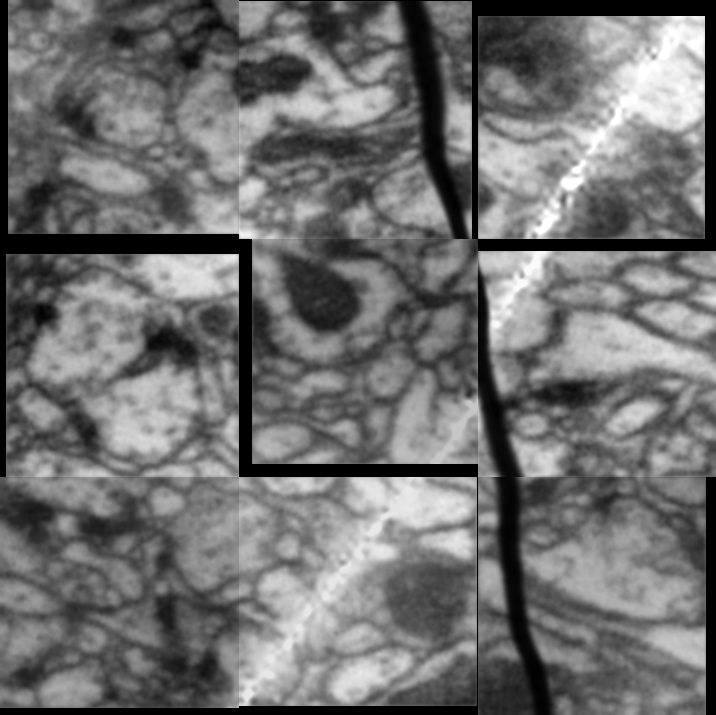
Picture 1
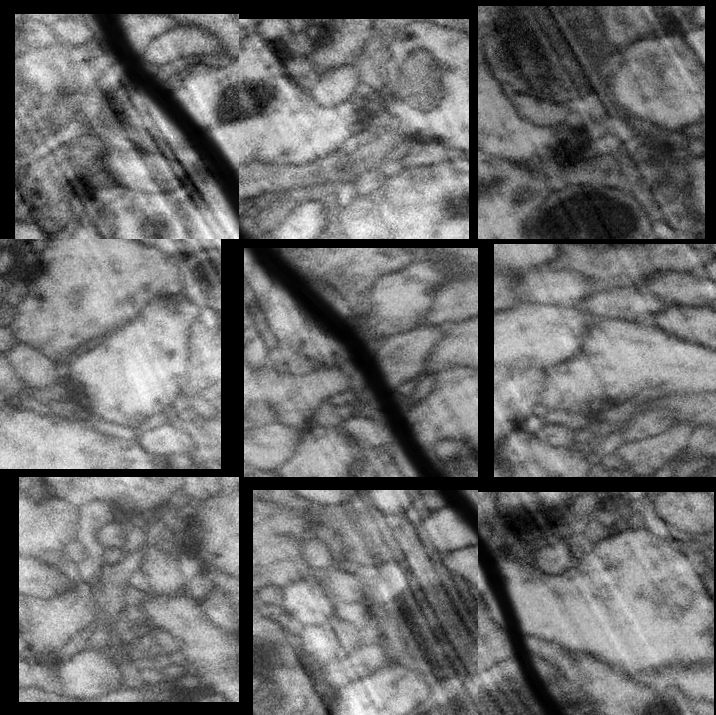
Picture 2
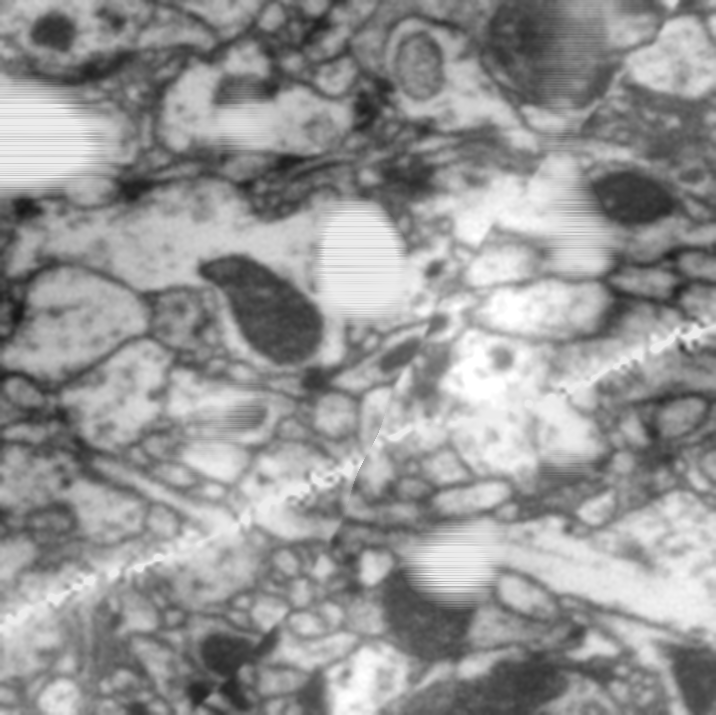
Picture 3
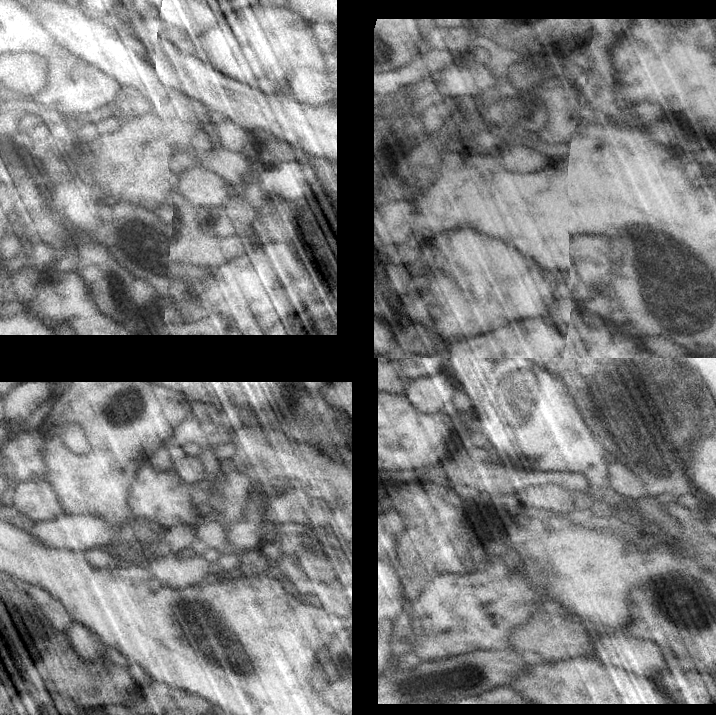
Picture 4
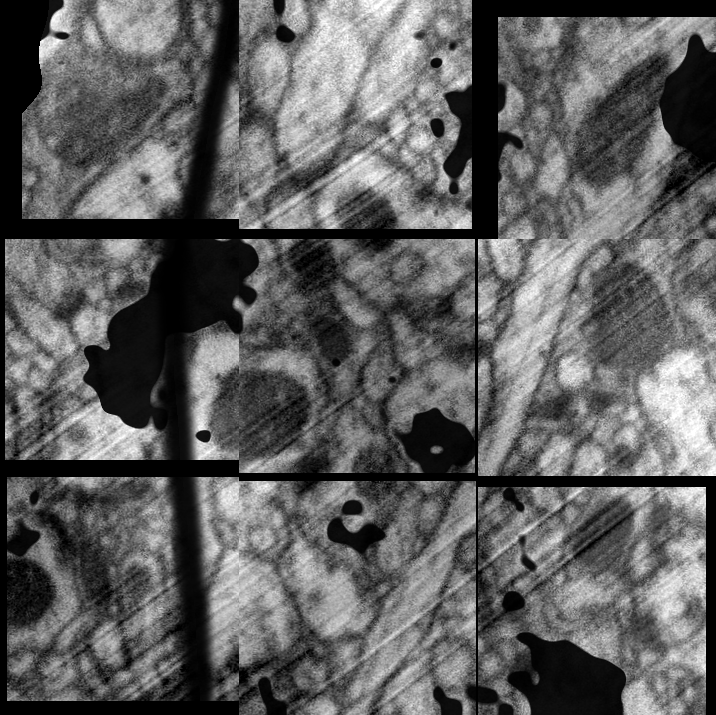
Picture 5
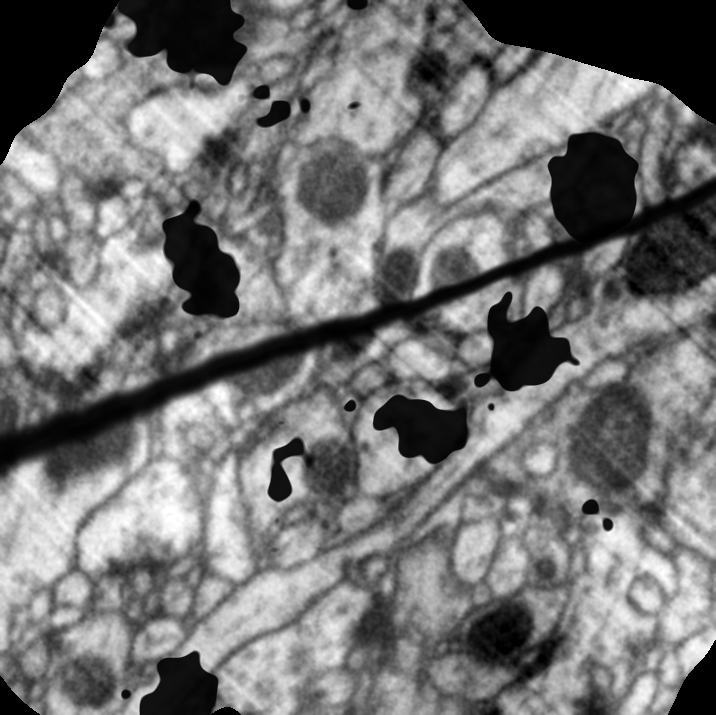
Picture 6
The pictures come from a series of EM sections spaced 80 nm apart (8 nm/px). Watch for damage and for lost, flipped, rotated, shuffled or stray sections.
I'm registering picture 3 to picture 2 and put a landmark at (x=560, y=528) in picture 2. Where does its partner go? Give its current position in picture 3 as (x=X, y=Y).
(x=601, y=483)

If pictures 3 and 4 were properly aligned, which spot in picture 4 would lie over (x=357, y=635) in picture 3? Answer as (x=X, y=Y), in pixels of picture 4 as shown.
(x=259, y=242)

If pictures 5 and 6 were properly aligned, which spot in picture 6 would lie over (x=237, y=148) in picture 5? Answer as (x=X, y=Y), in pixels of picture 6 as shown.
(x=367, y=161)

